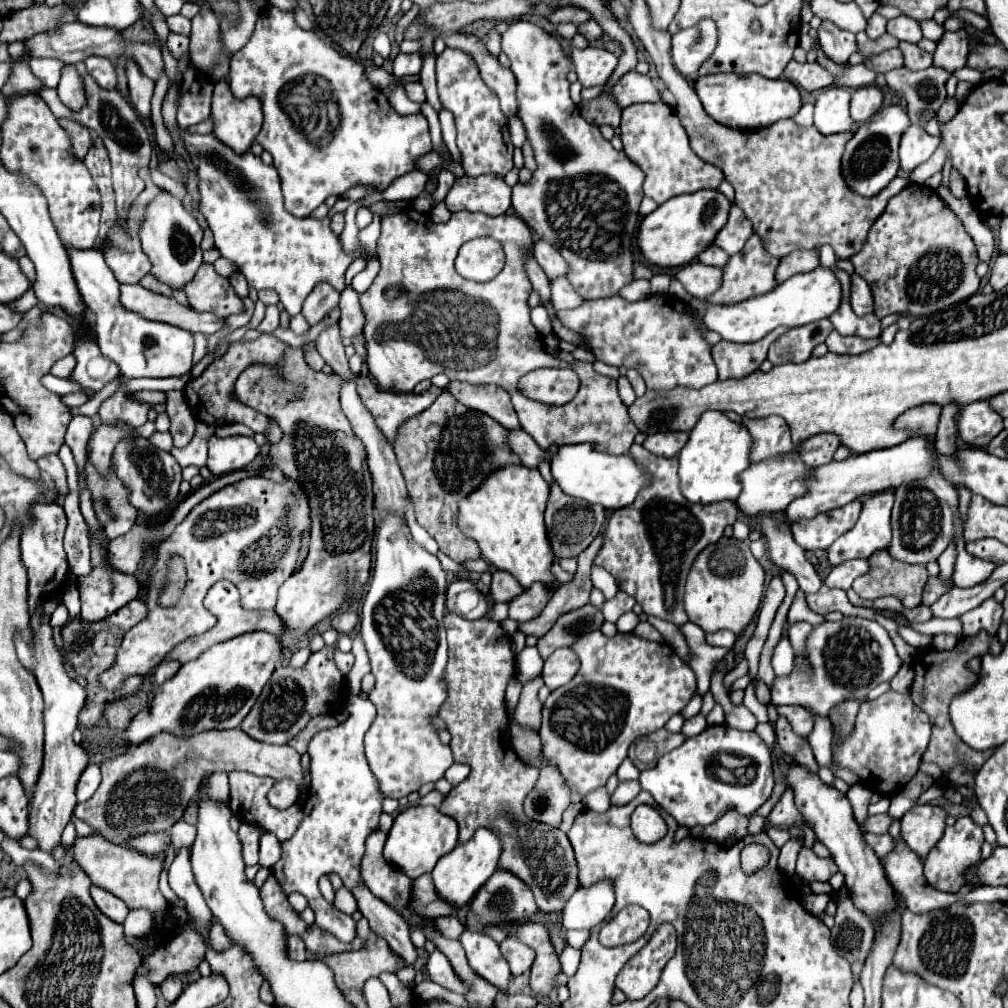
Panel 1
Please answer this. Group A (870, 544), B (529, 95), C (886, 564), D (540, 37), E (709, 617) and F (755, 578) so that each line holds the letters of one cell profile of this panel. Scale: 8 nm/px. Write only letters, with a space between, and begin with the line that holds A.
A
B D
C
E F

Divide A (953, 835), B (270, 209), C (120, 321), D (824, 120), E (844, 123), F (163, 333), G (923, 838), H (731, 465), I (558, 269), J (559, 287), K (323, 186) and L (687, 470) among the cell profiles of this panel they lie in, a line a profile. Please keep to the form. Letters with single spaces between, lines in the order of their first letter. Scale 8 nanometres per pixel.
A
B
C F
D E
G
H L
I
J
K

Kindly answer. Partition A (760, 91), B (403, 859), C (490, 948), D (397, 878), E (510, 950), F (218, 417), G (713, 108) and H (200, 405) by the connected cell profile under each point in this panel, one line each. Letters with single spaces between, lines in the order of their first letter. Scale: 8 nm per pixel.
A G
B
C
D
E
F H

